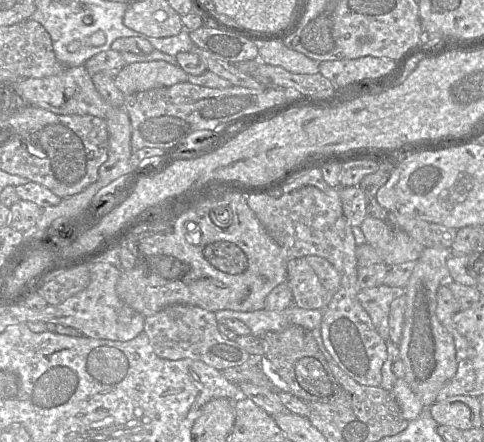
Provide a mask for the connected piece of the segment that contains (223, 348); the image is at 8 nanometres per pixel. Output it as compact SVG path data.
M187 304L170 305L146 316L143 331L148 336L155 354L163 359L192 359L223 371L245 363L250 354L242 349L235 340L225 338L218 330L214 312Z

